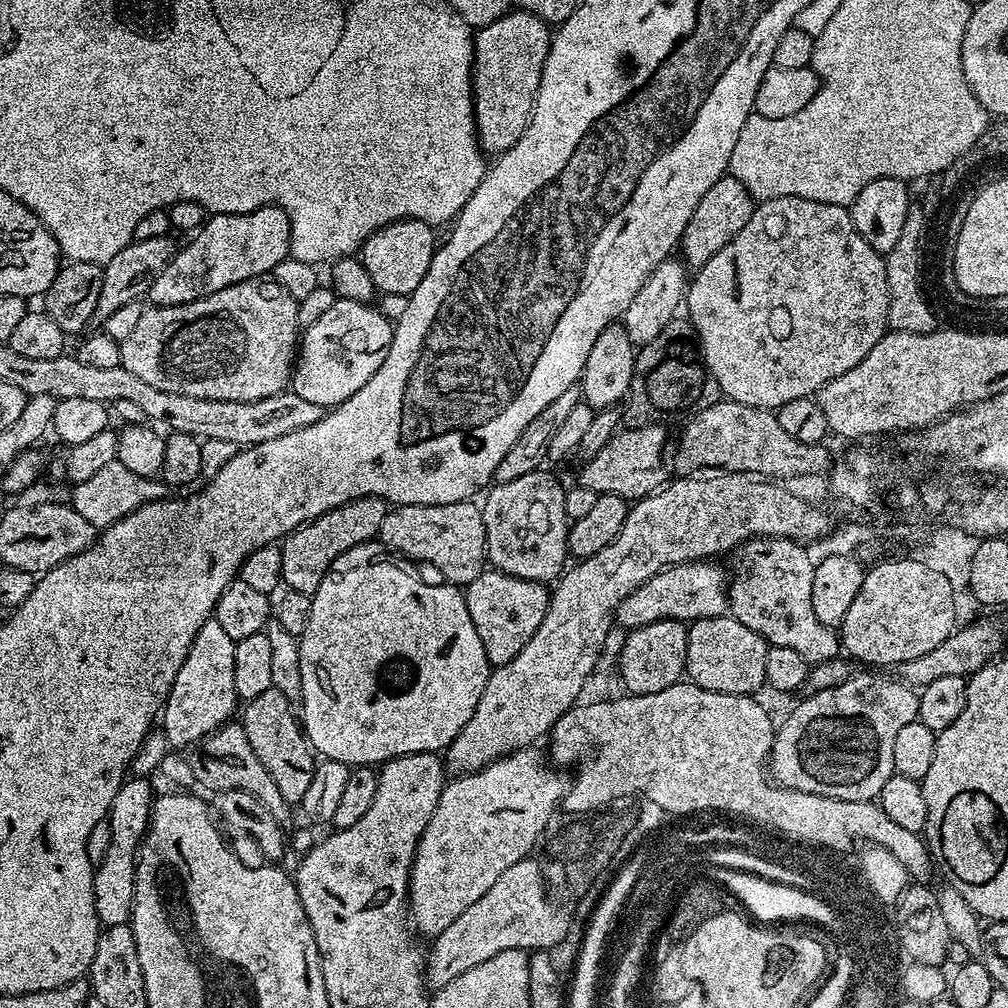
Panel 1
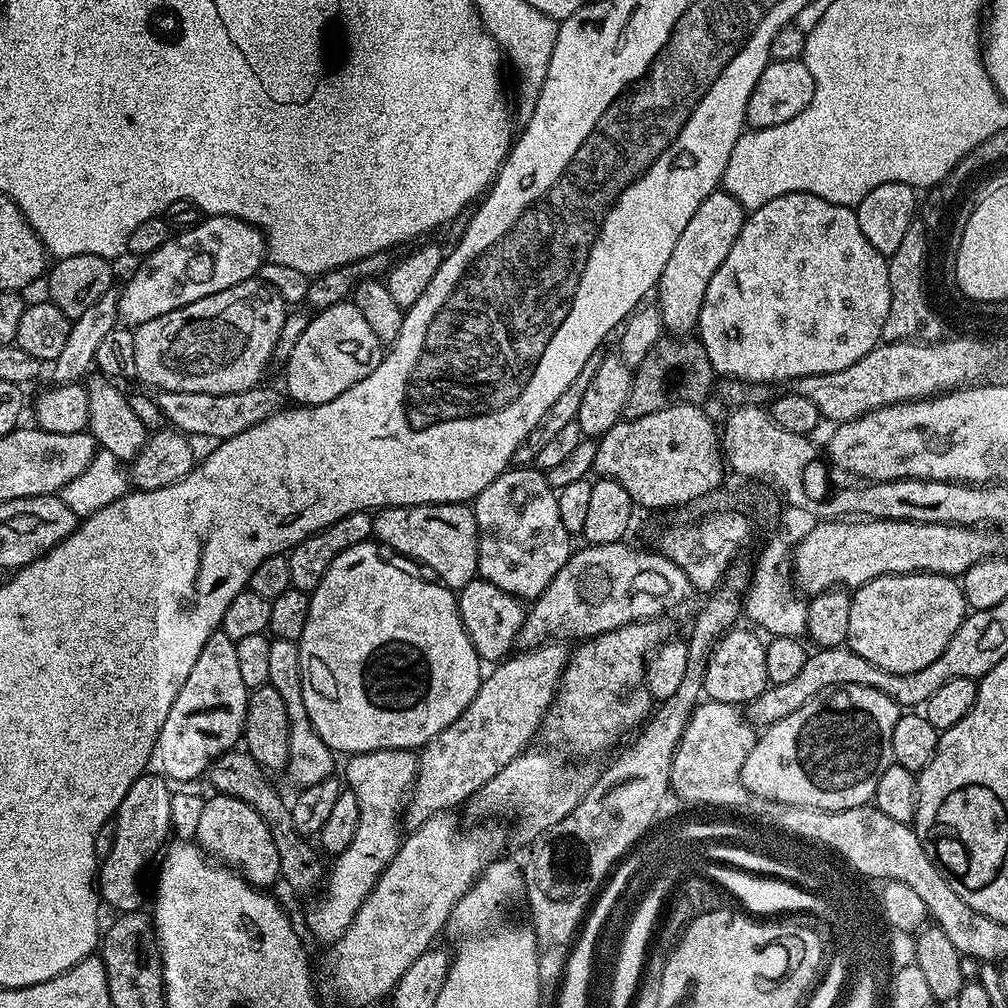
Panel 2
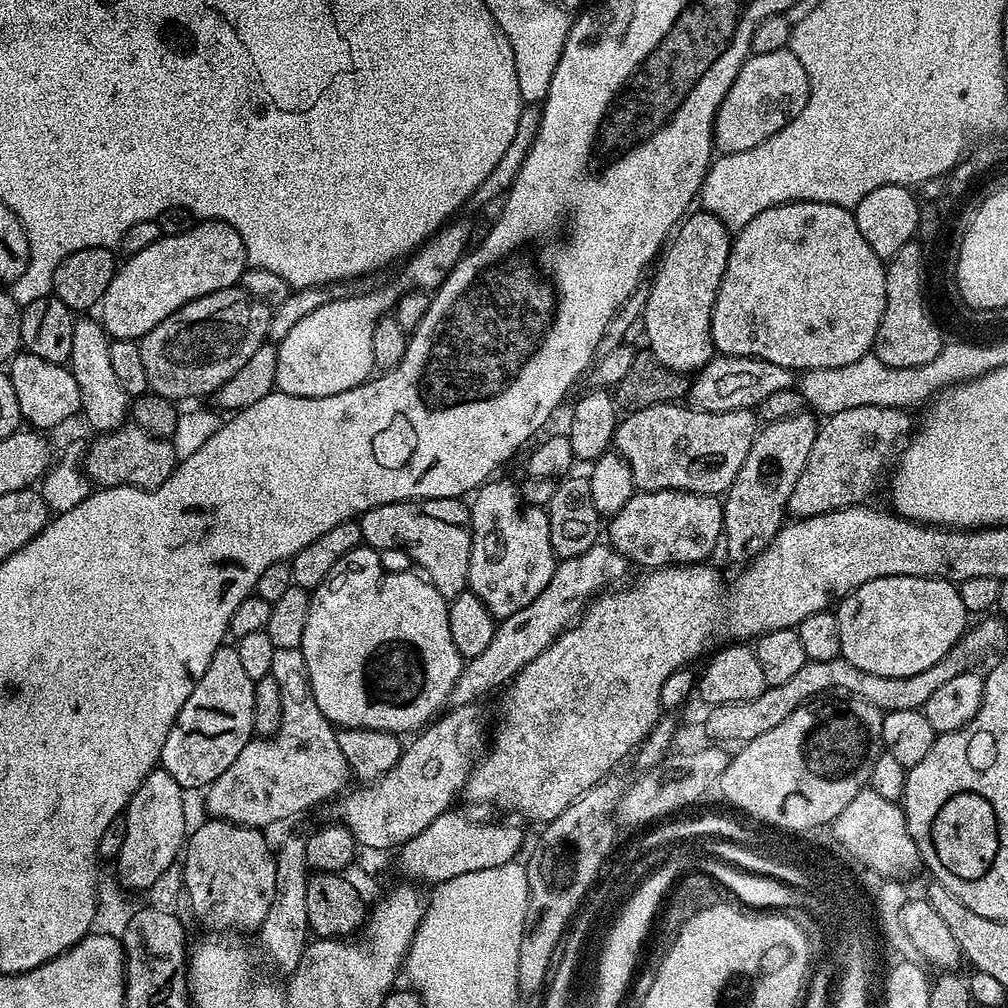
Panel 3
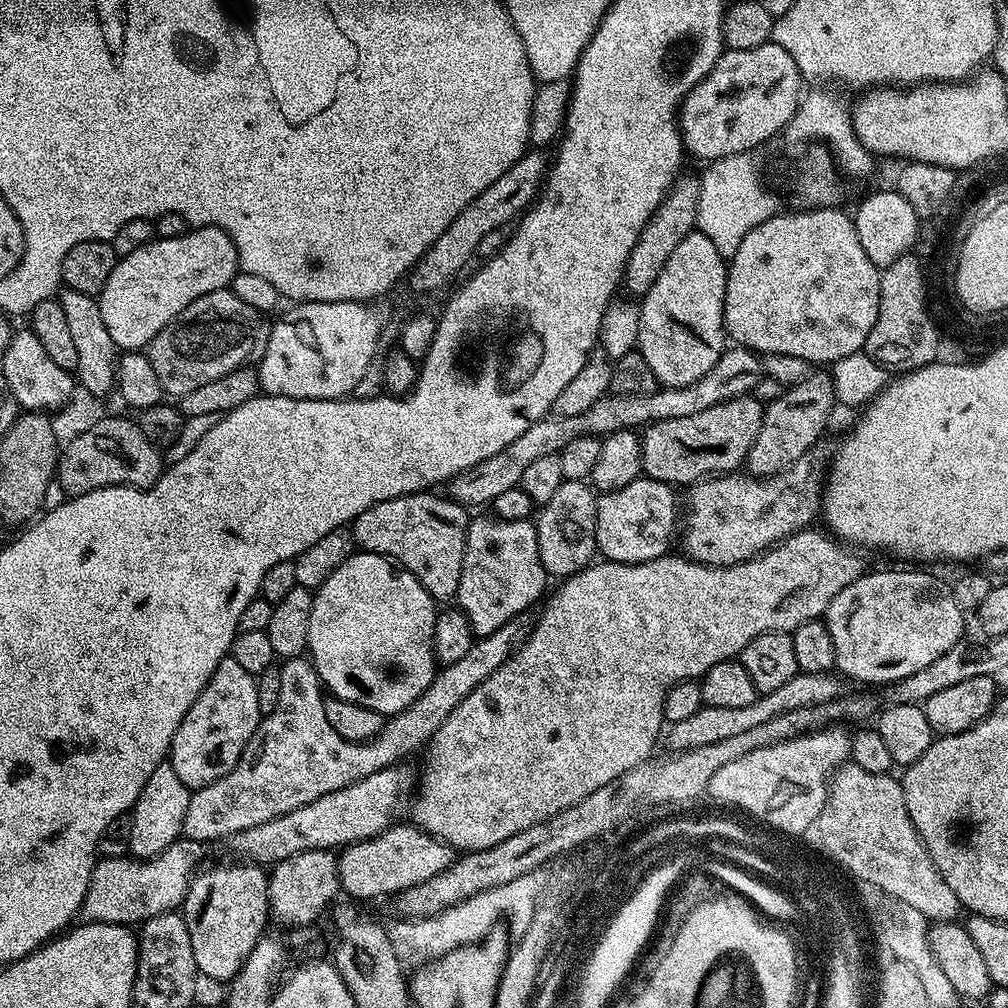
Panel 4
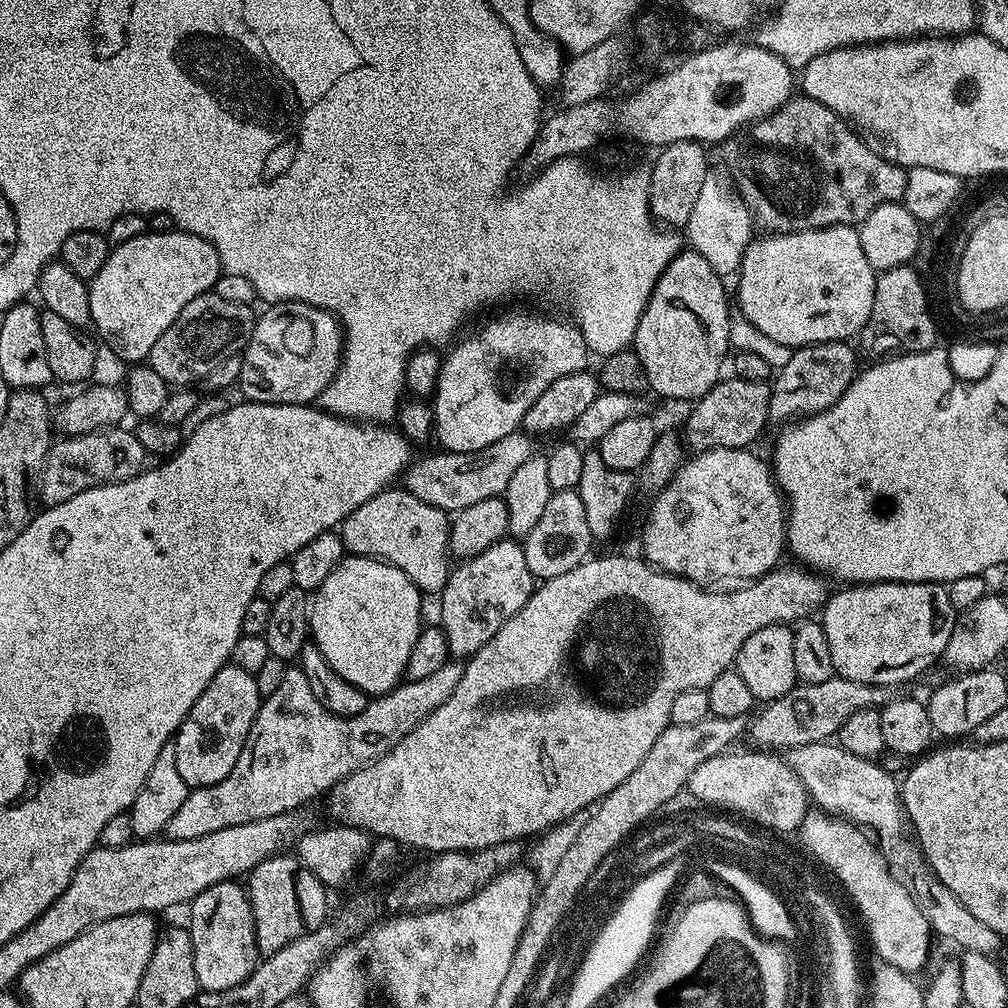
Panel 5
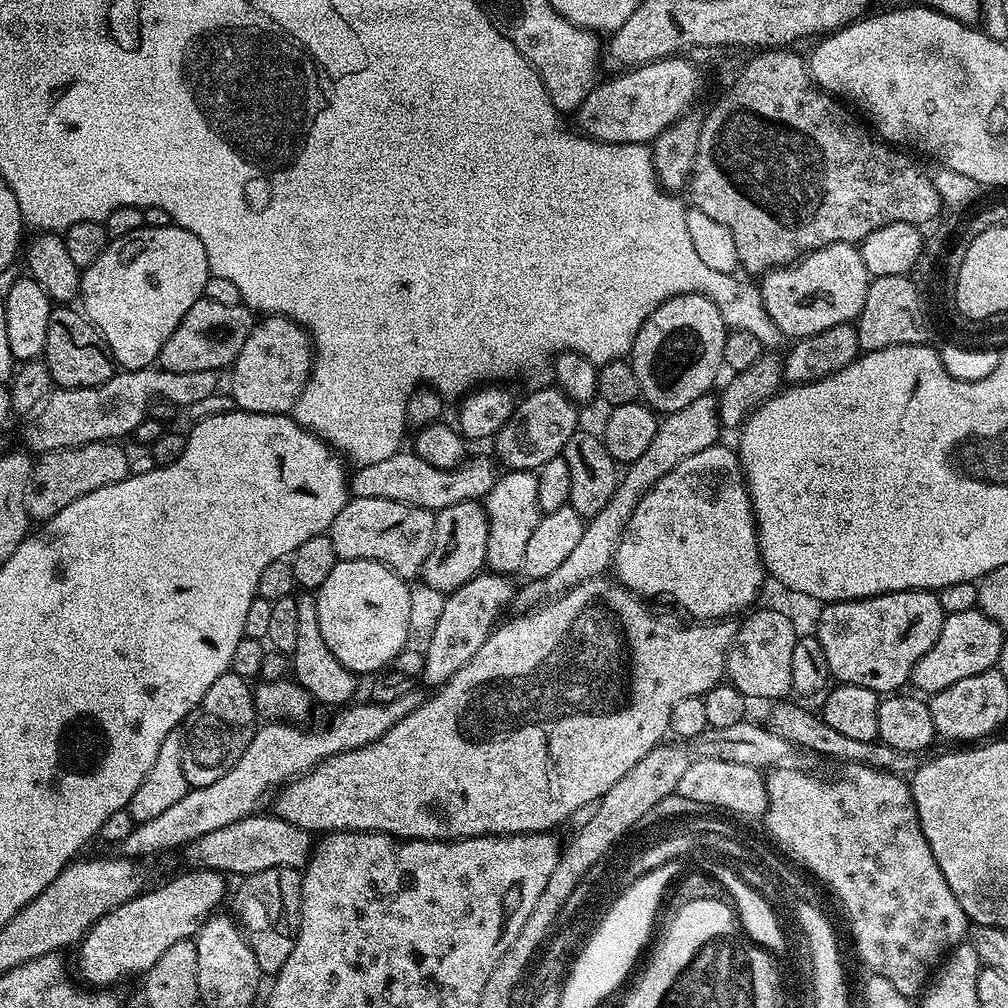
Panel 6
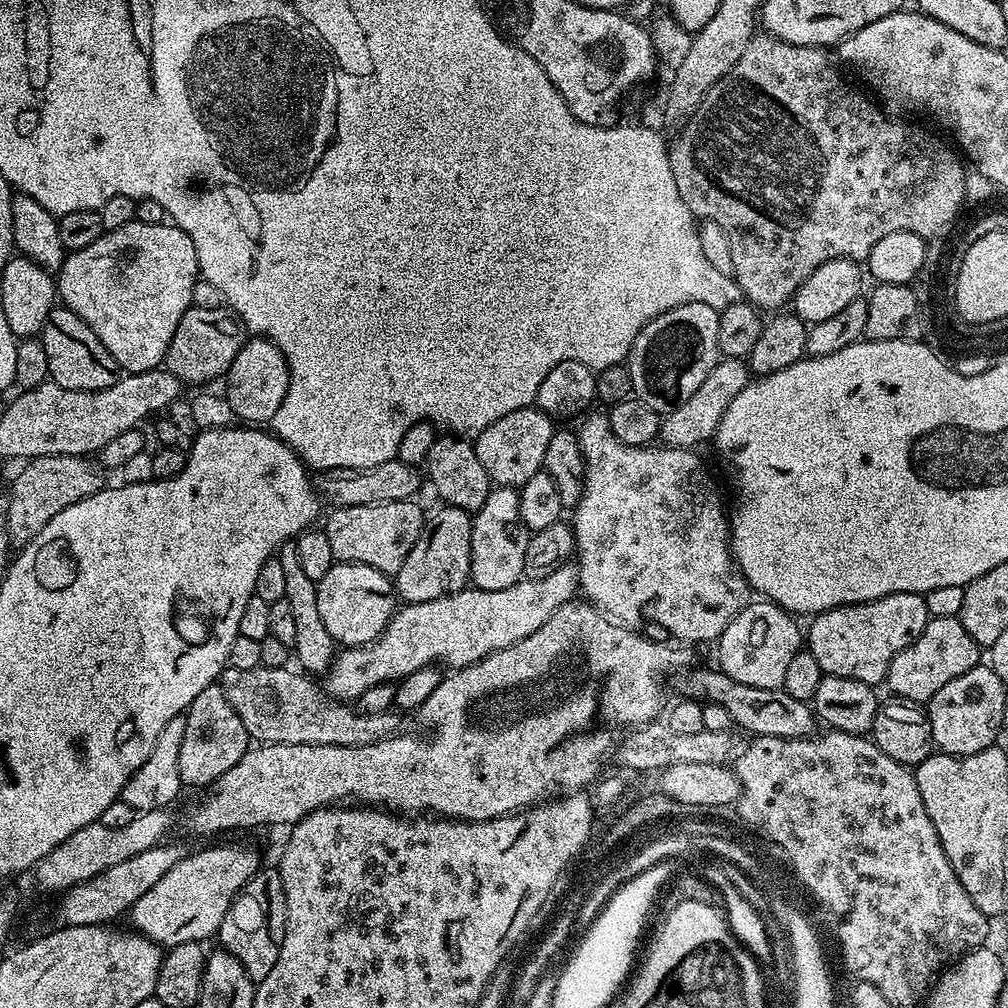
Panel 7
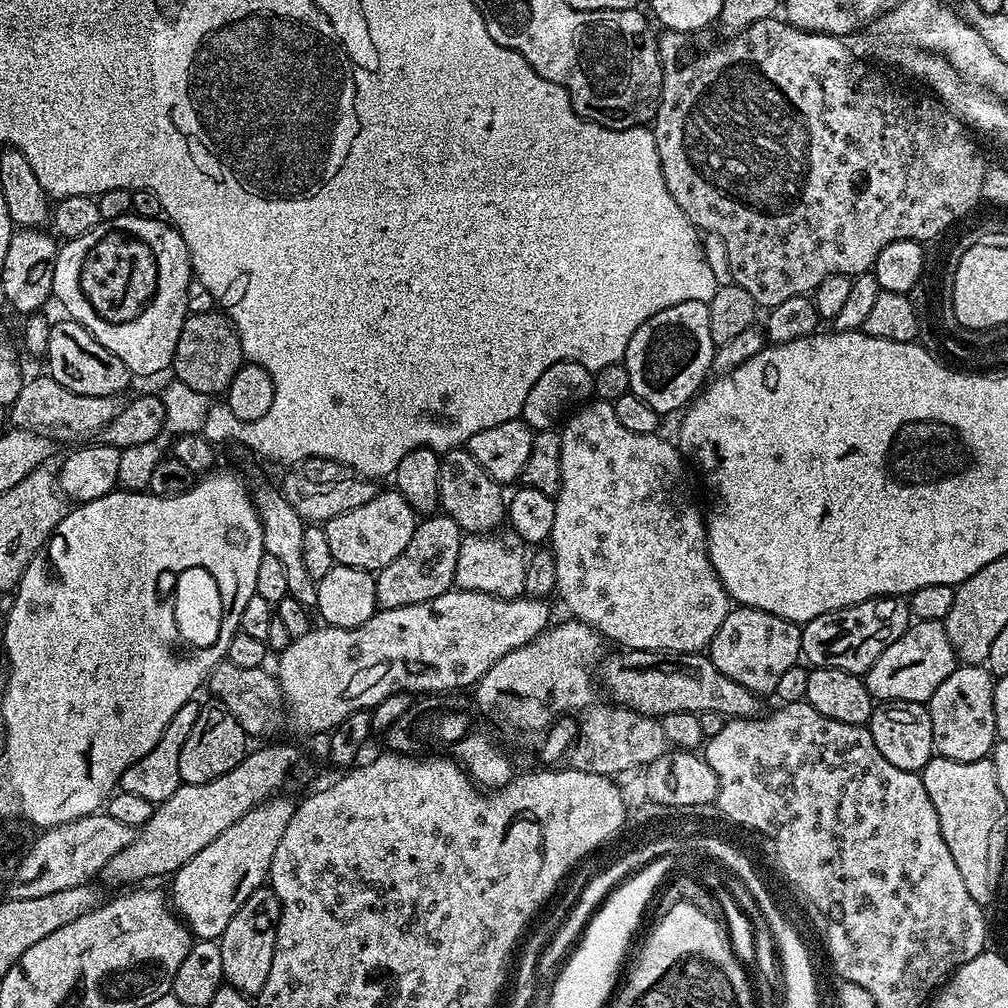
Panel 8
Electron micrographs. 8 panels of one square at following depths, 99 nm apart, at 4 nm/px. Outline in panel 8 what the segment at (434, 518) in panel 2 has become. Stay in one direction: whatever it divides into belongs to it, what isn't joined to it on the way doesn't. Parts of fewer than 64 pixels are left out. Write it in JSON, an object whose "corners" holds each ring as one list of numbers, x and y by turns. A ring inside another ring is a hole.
{"corners":[[389,490,377,491,366,506,357,506,355,510,346,510,346,514,338,514,338,518,330,518,323,525,326,543,330,546,330,554,334,554,336,563,361,568,373,574,390,566,402,550,414,538,414,530,418,523,418,514,406,502,402,493]]}

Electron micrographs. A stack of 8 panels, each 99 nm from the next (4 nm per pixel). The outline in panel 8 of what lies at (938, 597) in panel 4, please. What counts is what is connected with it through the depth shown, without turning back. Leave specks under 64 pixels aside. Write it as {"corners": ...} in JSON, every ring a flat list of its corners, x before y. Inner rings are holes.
{"corners":[[876,596,845,608,808,620,800,630,800,651,812,668,833,668,863,674,910,626,907,599,899,596]]}

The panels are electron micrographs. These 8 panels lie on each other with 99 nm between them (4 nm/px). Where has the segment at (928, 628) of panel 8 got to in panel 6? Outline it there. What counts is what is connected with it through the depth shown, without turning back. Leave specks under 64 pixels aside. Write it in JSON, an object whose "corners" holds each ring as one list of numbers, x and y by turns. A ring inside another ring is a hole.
{"corners":[[979,607,962,610,962,614,947,614,938,634,938,642,934,642,934,646,918,658,910,677,911,683,916,683,927,694,946,690,946,686,954,686,954,682,962,682,962,678,970,678,970,674,982,674,997,667,1005,642,1005,629,981,612]]}

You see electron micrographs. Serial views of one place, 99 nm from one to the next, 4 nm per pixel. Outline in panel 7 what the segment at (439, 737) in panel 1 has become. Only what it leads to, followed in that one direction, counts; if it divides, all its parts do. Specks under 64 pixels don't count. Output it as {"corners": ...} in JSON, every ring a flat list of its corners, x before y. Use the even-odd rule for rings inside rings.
{"corners":[[337,562,326,573,326,578,316,581,316,589,322,623,330,630,330,638,340,646,359,648,361,644,373,644,398,608,393,581,385,573,374,570,374,566]]}

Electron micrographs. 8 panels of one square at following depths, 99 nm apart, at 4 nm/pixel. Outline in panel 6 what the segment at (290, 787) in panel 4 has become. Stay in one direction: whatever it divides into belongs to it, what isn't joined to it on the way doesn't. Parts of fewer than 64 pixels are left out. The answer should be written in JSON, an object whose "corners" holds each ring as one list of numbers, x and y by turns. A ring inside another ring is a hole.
{"corners":[[413,690,402,694,402,698,394,698,389,704,356,704,344,706,325,728,295,728,292,722,264,722,252,735,250,746,234,762,234,766,218,782,210,782,210,786,189,788,187,794,179,802,174,802,162,814,137,824,130,835,118,846,119,855,125,858,141,858,152,856,155,852,172,852,183,849,190,841,197,840,202,834,210,834,210,830,220,830,222,826,230,826,230,822,238,822,247,816,257,815,261,811,260,803,290,780,296,779,317,768,326,758,334,754,342,754,346,750,358,750,386,734,390,726,394,726,406,714,410,714,426,699,425,693]]}

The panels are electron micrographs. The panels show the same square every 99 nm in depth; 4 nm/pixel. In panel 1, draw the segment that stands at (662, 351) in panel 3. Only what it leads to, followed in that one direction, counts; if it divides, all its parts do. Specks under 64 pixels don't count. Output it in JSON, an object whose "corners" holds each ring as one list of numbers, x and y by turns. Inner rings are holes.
{"corners":[[725,174,706,190,706,195,702,197,702,202,698,202,694,214,690,214,690,222,686,222,686,230,682,234,678,245,679,255,683,263,689,269,701,268,726,242,730,242,750,222,750,214,756,209,757,201,753,200,750,190,738,182,738,178]]}

